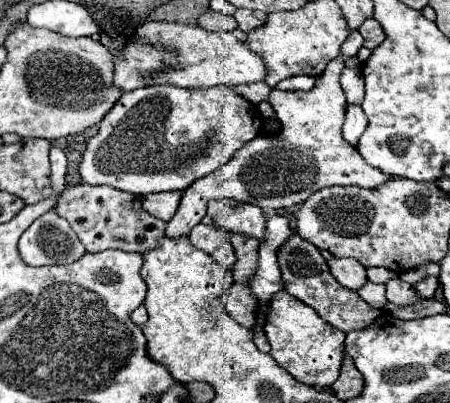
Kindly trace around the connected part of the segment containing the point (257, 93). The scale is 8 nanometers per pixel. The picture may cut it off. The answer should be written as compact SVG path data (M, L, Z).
M254 82L254 84L242 84L242 86L234 86L232 88L238 96L246 98L248 102L252 104L260 104L264 100L268 100L268 94L270 94L270 86L266 86L264 82Z

